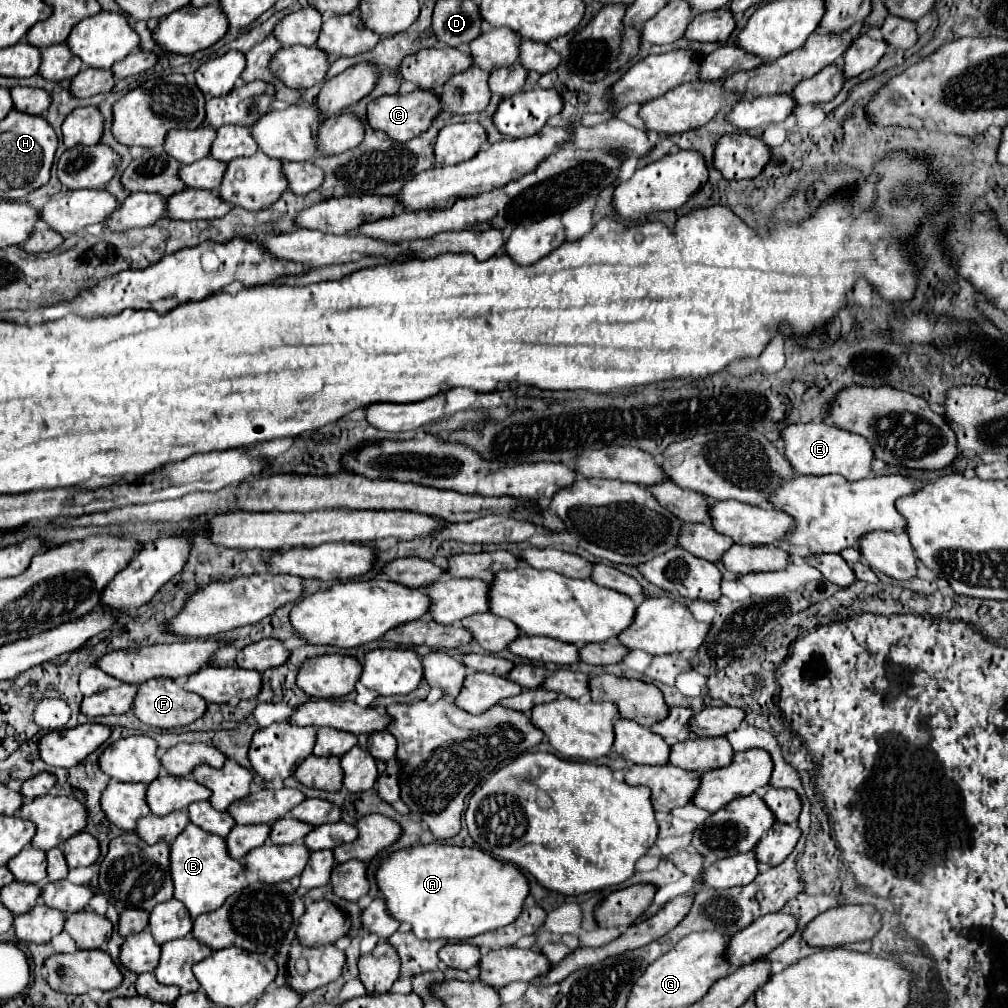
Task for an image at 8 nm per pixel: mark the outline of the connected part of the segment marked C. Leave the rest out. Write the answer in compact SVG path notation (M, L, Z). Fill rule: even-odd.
M410 91L404 95L382 95L366 105L366 121L374 131L386 133L394 141L410 141L412 137L426 131L432 119L440 113L440 99L430 91Z

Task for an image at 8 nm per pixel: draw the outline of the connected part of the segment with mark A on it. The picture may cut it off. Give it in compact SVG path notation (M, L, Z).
M412 845L390 853L376 871L378 889L388 913L410 923L420 939L466 941L486 931L510 925L528 897L528 881L510 863L498 861L478 847L458 845Z

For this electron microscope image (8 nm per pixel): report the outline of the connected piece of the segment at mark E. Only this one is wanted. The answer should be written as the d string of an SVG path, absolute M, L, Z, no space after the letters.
M810 421L810 423L798 423L788 425L780 431L780 439L784 441L784 455L788 463L792 465L794 473L798 475L828 475L838 473L850 481L860 481L872 473L870 463L874 459L874 453L868 445L868 441L860 435L848 433L838 429L830 421Z

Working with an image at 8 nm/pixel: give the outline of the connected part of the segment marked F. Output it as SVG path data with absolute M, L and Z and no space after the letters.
M160 677L160 679L144 681L138 685L138 693L132 703L132 711L134 711L136 719L140 719L146 725L152 725L158 729L174 729L174 727L190 725L192 721L202 717L206 711L206 701L196 693L180 689L180 685L176 681Z

